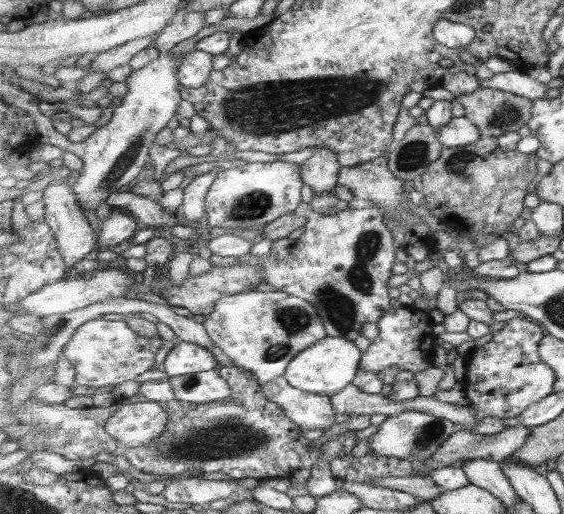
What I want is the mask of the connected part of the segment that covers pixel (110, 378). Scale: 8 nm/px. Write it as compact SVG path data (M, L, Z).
M93 319L79 327L67 343L65 356L75 371L75 383L84 387L100 389L114 387L124 381L133 381L148 371L156 361L156 353L164 340L160 335L148 337L134 331L124 320Z

